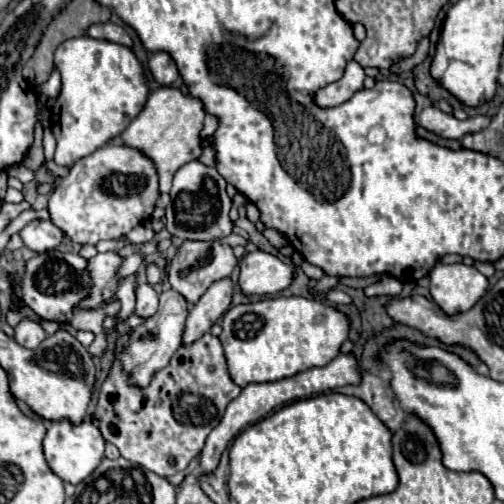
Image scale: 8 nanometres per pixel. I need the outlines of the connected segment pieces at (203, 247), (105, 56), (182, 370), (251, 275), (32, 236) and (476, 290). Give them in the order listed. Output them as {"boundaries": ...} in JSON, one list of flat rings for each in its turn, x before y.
{"boundaries":[[[184,241,182,247,178,249,178,253,174,255,174,259,166,267,168,281,170,281,174,291,178,291,190,305,194,305,212,283,226,279,232,273,232,269,236,267,236,263,238,263,238,259,234,257,230,245,224,245,220,241,212,241,212,243,208,243,208,241]],[[88,35,68,39,56,49,54,65,62,75,62,91,50,116,51,130,56,137,54,161,70,169,78,159,118,137,146,105,150,89,132,49,112,41,92,39]],[[206,333,190,347,180,347,168,367,154,375,148,389,134,387,120,371,118,361,114,361,94,415,100,419,102,437,114,443,124,459,170,477,184,471,202,451,208,433,220,423,224,409,240,391,228,373,220,339]],[[264,251,246,253,240,261,240,289,244,295,274,295,292,281,292,269,276,255]],[[36,219,32,223,28,223,22,231,20,231,20,237,24,241,24,245,34,251,34,253,46,253,46,251,52,251,56,249,64,235,62,231,50,223,50,221,42,221,42,219]],[[436,263,428,277,434,303,448,315,468,311,488,287,488,279,476,267,464,263]]]}

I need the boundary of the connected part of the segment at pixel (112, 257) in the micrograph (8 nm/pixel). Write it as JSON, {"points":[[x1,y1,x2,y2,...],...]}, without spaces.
{"points":[[98,253,96,257,88,259,88,271,92,277,92,291,90,297,82,301,84,309,94,309,106,299,114,299,114,291,118,287,116,269,120,267,122,259,116,253]]}

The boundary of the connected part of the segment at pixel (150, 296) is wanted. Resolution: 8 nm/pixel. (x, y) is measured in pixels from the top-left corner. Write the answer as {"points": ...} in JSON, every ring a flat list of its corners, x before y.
{"points":[[140,283,136,287,136,307,134,307,134,315,148,319,158,311,158,293,152,289,152,285,148,283]]}

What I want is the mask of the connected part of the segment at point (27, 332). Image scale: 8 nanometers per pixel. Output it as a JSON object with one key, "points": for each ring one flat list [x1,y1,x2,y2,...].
{"points":[[30,319,20,321,14,331,16,331,14,339,16,339,22,347,26,347,26,349,36,349,36,347,46,339,44,329,42,329,36,321,30,321]]}

